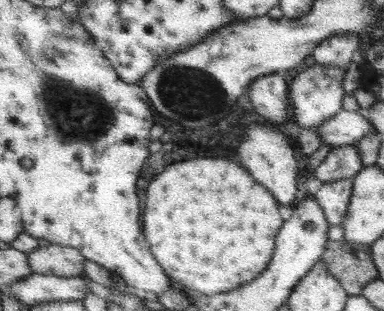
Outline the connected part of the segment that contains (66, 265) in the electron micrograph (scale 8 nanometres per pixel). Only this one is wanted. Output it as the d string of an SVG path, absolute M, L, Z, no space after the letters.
M49 245L39 247L29 255L29 267L33 273L39 275L57 275L75 279L85 273L85 257L75 247L63 245Z

